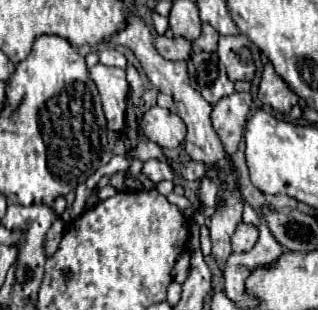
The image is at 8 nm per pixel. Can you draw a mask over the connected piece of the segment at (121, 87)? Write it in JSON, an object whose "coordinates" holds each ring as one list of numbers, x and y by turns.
{"coordinates":[[96,65,90,69,90,77,96,81,96,87,102,97,102,107,108,119,108,127,112,131,122,131,124,117,126,117,126,97,128,97,128,83,124,69]]}

